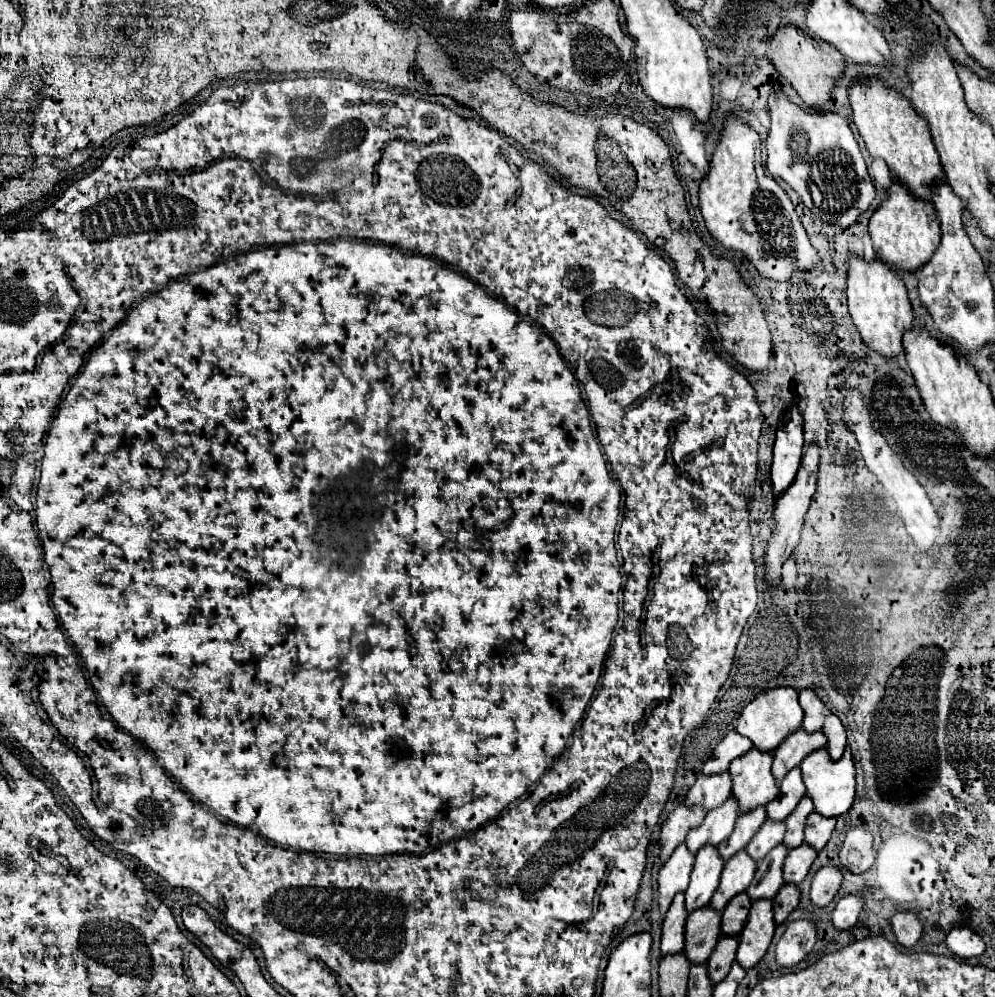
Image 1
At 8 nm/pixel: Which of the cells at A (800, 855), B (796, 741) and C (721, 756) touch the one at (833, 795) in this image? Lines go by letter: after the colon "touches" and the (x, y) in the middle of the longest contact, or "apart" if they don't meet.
A: apart
B: touches (811, 752)
C: apart

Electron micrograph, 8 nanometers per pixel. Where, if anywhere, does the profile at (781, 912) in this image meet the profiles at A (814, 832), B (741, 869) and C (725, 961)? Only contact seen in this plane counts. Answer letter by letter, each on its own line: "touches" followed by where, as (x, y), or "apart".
A: apart
B: apart
C: apart

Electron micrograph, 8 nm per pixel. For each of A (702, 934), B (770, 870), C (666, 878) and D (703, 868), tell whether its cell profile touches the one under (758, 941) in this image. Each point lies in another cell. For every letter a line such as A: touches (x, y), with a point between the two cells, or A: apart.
A: apart
B: touches (762, 898)
C: apart
D: apart

